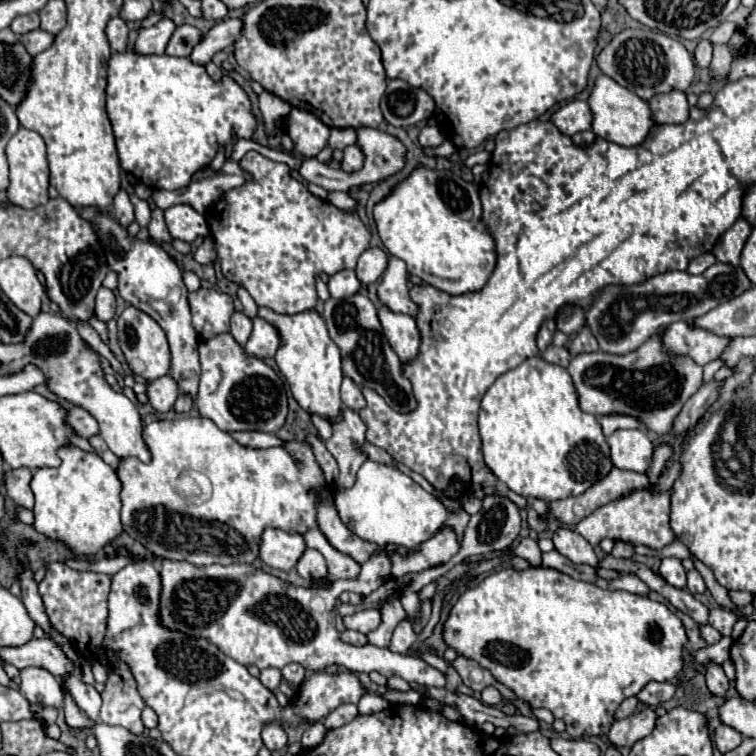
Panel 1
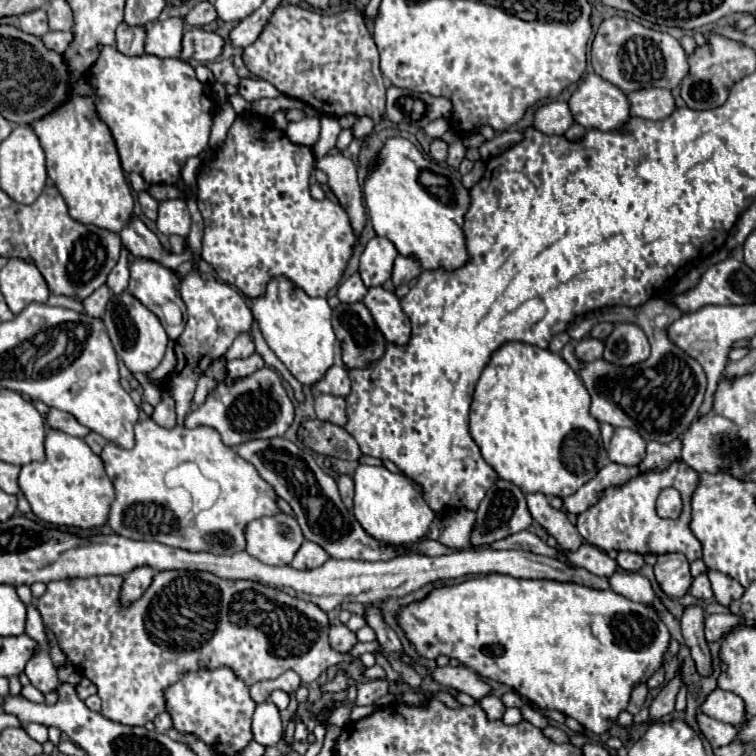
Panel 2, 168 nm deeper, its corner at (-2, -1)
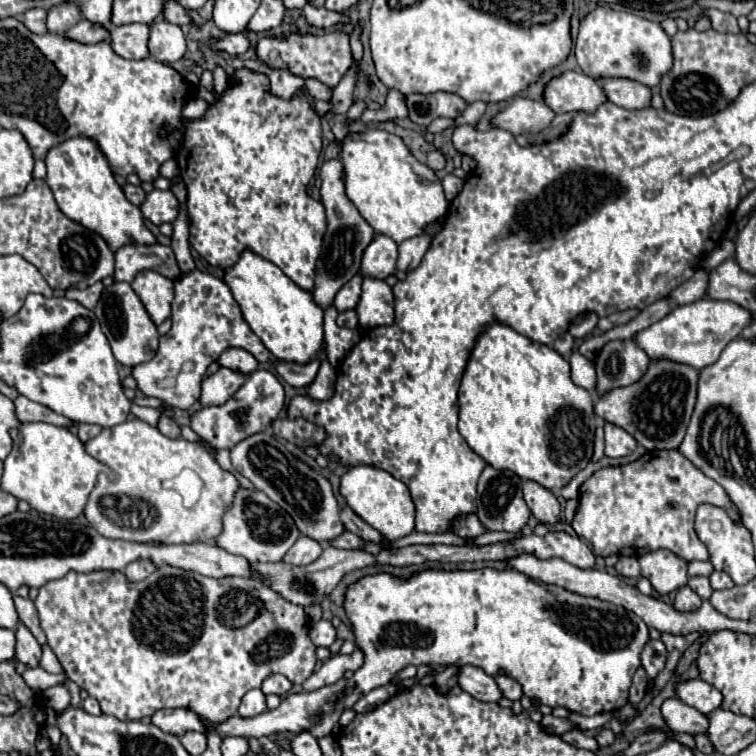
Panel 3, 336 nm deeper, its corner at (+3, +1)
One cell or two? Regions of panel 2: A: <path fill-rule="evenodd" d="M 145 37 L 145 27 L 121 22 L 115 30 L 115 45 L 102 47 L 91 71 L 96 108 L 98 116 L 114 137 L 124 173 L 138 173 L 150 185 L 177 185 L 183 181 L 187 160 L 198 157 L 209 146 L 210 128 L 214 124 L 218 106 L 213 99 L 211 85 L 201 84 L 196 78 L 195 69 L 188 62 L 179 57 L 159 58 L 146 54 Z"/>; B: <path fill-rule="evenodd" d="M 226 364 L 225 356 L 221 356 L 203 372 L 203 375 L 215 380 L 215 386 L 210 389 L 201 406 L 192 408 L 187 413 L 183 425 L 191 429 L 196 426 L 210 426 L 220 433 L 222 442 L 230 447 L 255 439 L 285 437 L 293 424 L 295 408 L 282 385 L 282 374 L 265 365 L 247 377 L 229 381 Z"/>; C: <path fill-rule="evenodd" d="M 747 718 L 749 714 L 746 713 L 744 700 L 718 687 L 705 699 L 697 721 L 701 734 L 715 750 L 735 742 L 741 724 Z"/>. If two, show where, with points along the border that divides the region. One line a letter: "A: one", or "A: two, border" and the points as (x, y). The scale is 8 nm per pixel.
A: two, border (115, 45), (118, 50), (126, 55), (132, 56), (145, 53)
B: one
C: two, border (701, 710), (715, 719), (731, 723), (739, 728)

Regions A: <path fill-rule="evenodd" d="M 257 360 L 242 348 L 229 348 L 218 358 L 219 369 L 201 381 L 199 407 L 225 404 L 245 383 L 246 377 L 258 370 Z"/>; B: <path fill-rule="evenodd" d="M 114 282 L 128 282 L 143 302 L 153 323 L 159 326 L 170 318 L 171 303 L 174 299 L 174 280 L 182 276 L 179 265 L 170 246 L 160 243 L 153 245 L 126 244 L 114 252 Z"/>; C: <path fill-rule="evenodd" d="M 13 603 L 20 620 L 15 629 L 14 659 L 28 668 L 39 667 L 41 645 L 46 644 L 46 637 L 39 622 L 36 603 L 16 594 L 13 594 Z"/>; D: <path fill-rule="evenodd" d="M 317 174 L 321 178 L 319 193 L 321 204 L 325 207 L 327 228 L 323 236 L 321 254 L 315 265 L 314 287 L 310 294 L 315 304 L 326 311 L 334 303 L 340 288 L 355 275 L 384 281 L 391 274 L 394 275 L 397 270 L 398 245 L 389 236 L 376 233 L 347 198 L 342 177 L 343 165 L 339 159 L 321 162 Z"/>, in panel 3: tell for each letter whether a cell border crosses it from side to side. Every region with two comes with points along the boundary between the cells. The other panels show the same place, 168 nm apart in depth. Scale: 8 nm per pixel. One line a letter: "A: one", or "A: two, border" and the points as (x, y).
A: two, border (220, 367), (228, 367), (246, 376)
B: two, border (173, 281), (157, 271), (146, 269), (141, 271), (132, 280), (132, 283)
C: two, border (20, 620), (30, 633), (40, 645)
D: two, border (376, 233), (362, 253), (360, 273)

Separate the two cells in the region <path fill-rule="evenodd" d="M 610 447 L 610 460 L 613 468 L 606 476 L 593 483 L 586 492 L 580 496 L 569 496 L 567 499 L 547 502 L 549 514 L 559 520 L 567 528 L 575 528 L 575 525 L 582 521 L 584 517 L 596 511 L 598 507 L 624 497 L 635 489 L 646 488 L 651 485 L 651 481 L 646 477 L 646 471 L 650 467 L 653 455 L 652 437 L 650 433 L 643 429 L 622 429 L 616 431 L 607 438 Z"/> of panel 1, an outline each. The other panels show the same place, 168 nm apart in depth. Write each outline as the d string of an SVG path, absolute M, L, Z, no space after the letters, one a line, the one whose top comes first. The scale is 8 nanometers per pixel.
M622 429L612 433L607 443L613 467L646 474L653 455L650 433L643 429Z
M613 467L606 476L593 483L580 496L569 496L567 499L547 502L549 514L559 520L563 526L575 528L579 521L596 511L598 507L649 485L651 481L644 473Z

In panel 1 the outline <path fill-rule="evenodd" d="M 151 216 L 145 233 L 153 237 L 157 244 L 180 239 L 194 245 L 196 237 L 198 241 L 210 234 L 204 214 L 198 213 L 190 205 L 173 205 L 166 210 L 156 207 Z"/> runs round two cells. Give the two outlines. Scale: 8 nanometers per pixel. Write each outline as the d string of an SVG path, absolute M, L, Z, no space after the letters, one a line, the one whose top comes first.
M173 205L173 207L163 210L163 213L172 240L180 239L194 245L196 237L198 237L198 241L210 234L204 214L198 213L190 205Z
M156 207L151 216L150 224L145 229L146 235L153 237L157 244L173 241L165 223L163 210Z

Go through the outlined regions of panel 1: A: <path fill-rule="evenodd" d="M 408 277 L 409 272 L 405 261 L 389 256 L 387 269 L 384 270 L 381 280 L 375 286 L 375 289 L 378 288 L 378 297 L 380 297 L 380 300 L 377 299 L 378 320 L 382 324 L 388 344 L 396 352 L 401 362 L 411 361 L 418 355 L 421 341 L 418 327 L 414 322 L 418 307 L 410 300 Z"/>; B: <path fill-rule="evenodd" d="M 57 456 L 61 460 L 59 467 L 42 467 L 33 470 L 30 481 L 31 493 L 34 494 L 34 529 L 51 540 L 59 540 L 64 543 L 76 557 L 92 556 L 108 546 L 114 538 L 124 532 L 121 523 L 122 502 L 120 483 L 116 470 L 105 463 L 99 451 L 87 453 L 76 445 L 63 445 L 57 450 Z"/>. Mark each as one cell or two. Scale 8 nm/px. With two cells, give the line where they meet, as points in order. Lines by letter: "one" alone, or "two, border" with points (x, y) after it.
A: two, border (378, 303), (383, 303), (398, 312), (405, 312), (413, 318)
B: one

